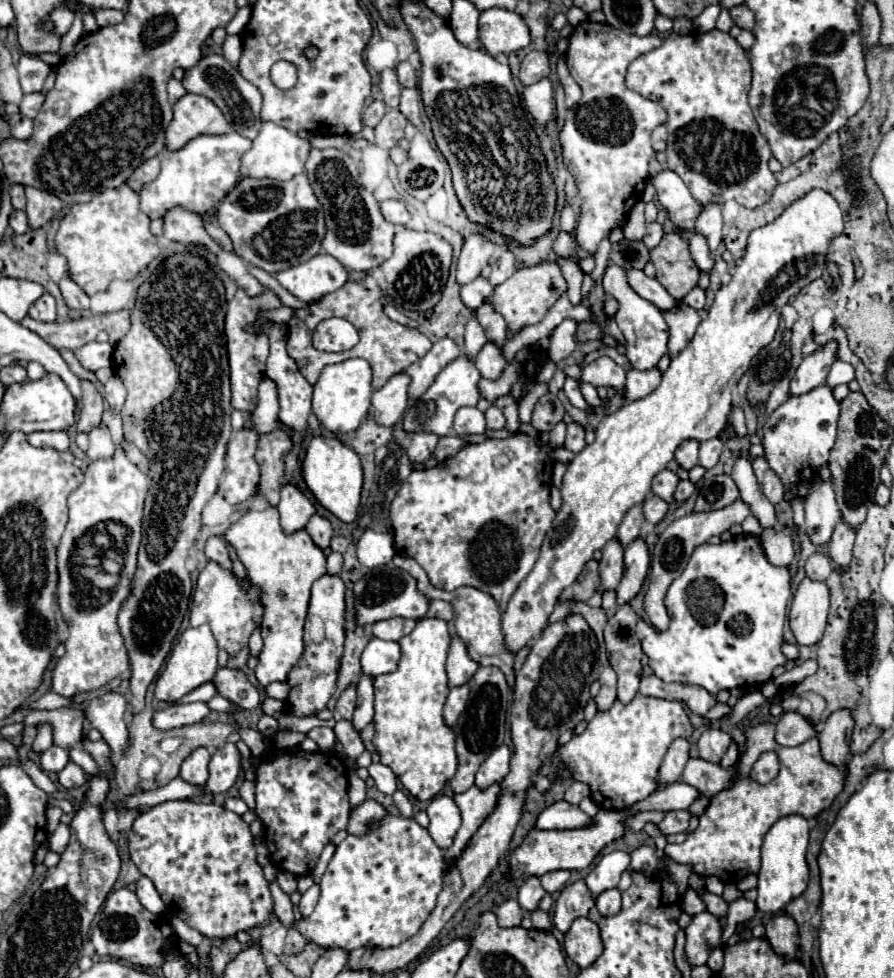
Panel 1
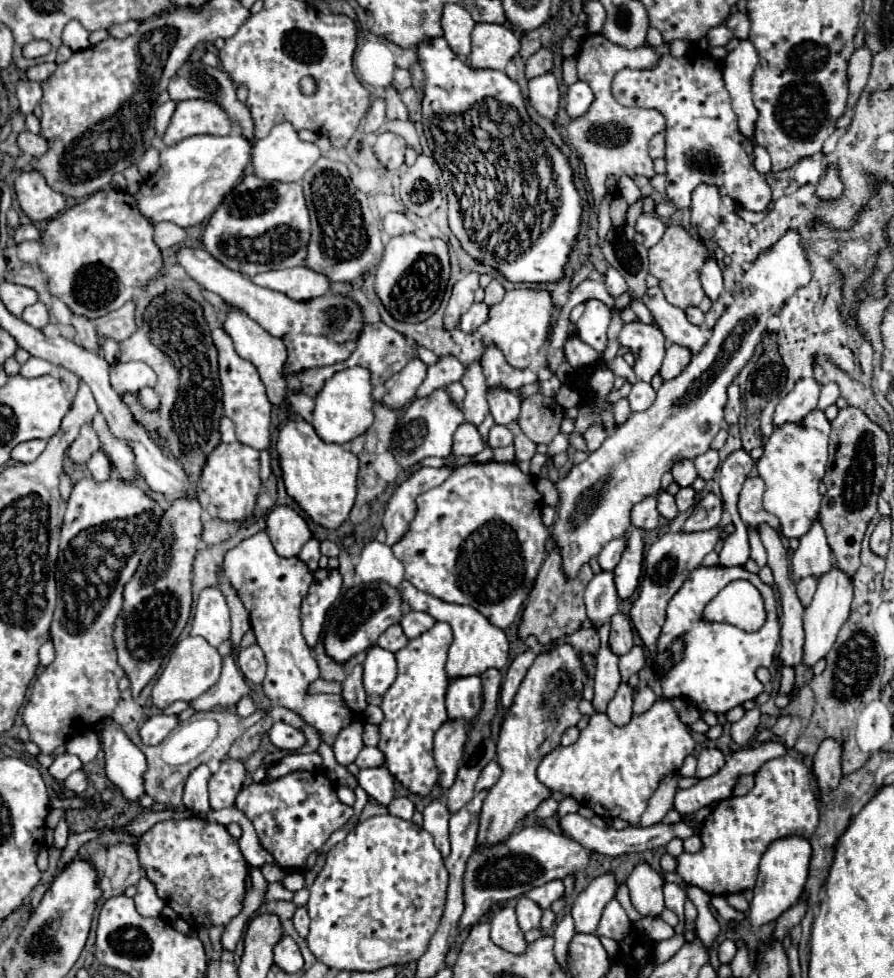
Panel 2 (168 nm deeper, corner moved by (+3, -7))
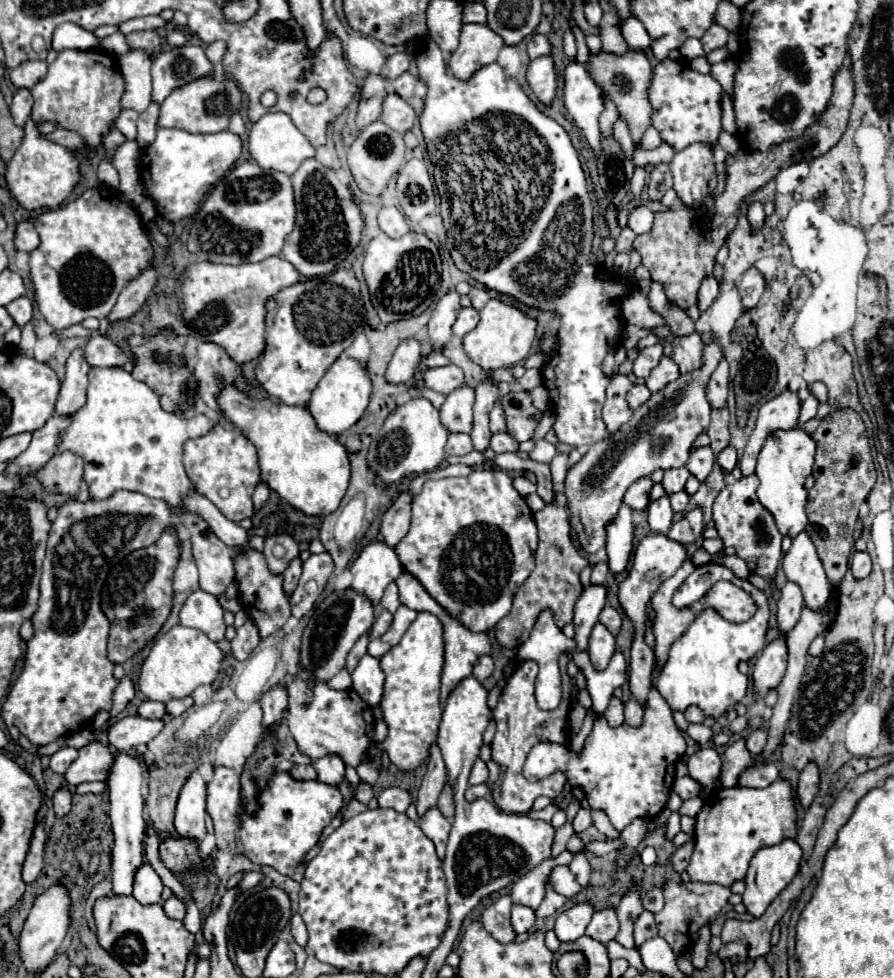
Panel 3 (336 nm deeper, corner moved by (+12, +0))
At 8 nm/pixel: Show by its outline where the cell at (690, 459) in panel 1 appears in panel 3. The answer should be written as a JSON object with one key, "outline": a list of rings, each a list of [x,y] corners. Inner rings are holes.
{"outline":[[[686,466],[666,470],[666,472],[664,472],[664,480],[662,480],[662,486],[664,486],[666,494],[674,494],[674,492],[684,490],[684,484],[686,484],[688,476],[690,476],[690,472],[688,472]]]}

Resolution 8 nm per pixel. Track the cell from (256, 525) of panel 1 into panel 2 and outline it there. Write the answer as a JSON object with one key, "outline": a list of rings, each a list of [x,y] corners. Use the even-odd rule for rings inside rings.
{"outline":[[[267,531],[241,541],[233,547],[223,561],[223,571],[239,599],[243,595],[243,605],[251,617],[251,629],[255,631],[257,643],[267,659],[267,677],[263,681],[263,691],[269,699],[279,699],[283,707],[301,715],[301,719],[321,733],[321,741],[327,745],[335,743],[341,729],[353,721],[363,721],[361,713],[349,711],[341,695],[309,695],[309,683],[319,679],[319,669],[313,659],[309,645],[301,635],[299,607],[301,599],[307,595],[309,583],[313,581],[311,571],[297,557],[283,559],[275,553]]]}

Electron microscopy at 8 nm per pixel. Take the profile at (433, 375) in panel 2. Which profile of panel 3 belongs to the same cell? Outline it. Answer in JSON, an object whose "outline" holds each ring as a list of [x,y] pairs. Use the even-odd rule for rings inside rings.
{"outline":[[[456,364],[440,366],[440,368],[426,368],[422,370],[422,386],[448,394],[464,384],[464,374]]]}

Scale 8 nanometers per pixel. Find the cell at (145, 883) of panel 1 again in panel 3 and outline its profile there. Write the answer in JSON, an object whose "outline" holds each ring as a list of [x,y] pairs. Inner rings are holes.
{"outline":[[[142,864],[140,870],[134,876],[134,892],[132,896],[140,902],[140,904],[158,904],[160,894],[162,894],[162,880],[160,876],[154,872],[154,868],[150,864]]]}

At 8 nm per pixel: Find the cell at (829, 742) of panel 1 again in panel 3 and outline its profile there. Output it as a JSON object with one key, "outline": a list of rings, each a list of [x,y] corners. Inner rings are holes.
{"outline":[[[808,762],[800,772],[798,780],[798,798],[802,806],[810,806],[810,802],[818,792],[818,786],[820,786],[820,768],[816,762]]]}

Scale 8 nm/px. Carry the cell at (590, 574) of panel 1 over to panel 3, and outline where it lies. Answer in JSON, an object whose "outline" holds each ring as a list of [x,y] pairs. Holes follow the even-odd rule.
{"outline":[[[546,504],[544,510],[534,514],[534,522],[538,526],[538,536],[540,536],[540,542],[534,554],[536,568],[532,570],[528,580],[520,586],[520,592],[516,592],[514,604],[508,616],[504,616],[504,620],[500,620],[500,624],[496,624],[494,628],[496,640],[506,648],[518,648],[520,644],[524,644],[534,628],[538,614],[544,610],[554,612],[554,622],[558,626],[572,622],[572,614],[574,614],[572,610],[578,594],[582,592],[580,570],[588,564],[588,560],[572,544],[572,538],[570,538],[572,528],[568,522],[566,508],[560,508],[556,504]]]}

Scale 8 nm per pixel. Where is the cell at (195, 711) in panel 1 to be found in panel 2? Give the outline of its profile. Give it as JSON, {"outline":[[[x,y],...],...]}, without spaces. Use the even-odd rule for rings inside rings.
{"outline":[[[163,713],[153,715],[141,725],[139,737],[145,745],[159,745],[177,725],[179,725],[177,715],[163,715]]]}

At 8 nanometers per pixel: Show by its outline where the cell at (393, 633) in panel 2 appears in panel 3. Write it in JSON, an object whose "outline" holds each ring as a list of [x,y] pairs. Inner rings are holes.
{"outline":[[[380,610],[376,622],[374,622],[372,630],[370,630],[370,638],[380,638],[390,628],[390,624],[392,624],[392,614],[388,610]]]}

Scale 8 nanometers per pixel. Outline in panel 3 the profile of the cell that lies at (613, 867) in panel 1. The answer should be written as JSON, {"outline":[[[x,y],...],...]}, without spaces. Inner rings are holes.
{"outline":[[[578,902],[572,908],[558,914],[556,926],[554,926],[558,940],[560,942],[572,942],[572,940],[580,938],[586,930],[590,918],[592,918],[592,912],[594,912],[594,908],[590,902]]]}

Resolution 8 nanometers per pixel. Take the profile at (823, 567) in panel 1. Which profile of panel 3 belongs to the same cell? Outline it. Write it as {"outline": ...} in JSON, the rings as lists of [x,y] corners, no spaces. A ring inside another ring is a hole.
{"outline":[[[786,582],[786,586],[782,588],[782,598],[778,602],[778,628],[782,632],[788,632],[796,624],[802,606],[804,606],[804,596],[800,586],[794,582]]]}

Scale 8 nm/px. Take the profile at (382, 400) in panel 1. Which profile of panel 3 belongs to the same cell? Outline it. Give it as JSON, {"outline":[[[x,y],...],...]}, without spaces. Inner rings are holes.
{"outline":[[[404,340],[396,348],[386,368],[386,380],[390,384],[408,384],[418,370],[420,358],[422,358],[422,344],[418,340]]]}

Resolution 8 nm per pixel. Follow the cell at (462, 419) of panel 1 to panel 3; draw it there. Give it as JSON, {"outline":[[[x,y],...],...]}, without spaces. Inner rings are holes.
{"outline":[[[462,432],[448,434],[448,442],[446,442],[446,454],[448,456],[464,456],[472,450],[474,450],[474,446],[472,446],[470,434],[462,434]]]}

